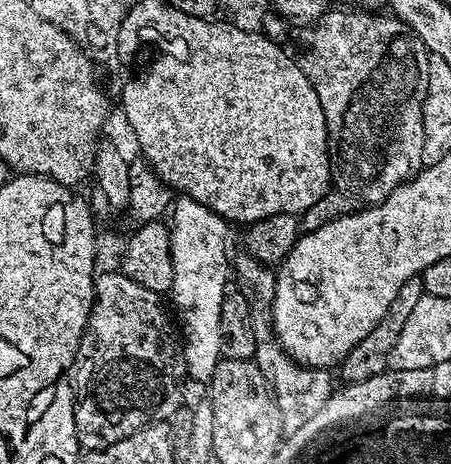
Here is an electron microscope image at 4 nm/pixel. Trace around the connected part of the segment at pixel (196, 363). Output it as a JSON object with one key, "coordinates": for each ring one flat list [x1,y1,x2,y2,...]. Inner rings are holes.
{"coordinates":[[185,194,179,195,173,201,172,208,174,224,169,225,169,232,174,281,168,300,174,303,174,308,182,320,183,356,187,377,191,381,208,384,224,352,222,303,226,300,226,279,230,280,232,276,231,261,226,261,228,224,208,206]]}

